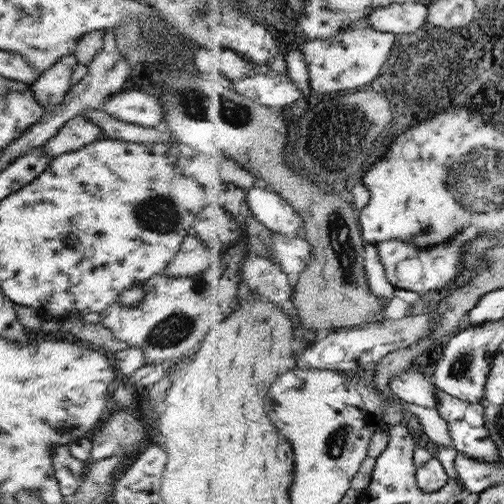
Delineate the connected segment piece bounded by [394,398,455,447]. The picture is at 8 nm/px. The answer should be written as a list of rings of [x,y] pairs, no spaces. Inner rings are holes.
[[[394,400],[408,413],[415,414],[420,418],[424,430],[431,440],[438,445],[438,447],[455,447],[454,439],[450,430],[450,423],[446,420],[441,412],[436,408],[426,408],[418,404],[410,403],[406,400]]]

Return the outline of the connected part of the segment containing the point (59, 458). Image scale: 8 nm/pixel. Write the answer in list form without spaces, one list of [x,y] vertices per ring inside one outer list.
[[[68,445],[52,446],[53,467],[55,477],[59,482],[59,489],[64,497],[76,492],[86,474],[88,465],[70,454]]]

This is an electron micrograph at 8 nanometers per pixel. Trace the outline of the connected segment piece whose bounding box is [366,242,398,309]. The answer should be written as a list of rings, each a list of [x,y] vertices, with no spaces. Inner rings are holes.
[[[374,243],[366,244],[366,263],[369,265],[367,275],[369,276],[369,283],[374,294],[385,298],[385,309],[389,302],[394,300],[397,296],[397,287],[392,284],[389,279],[388,271],[377,245]]]

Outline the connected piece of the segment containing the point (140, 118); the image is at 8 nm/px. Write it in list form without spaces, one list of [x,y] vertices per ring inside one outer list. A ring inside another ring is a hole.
[[[139,90],[116,92],[106,99],[103,109],[115,118],[142,127],[164,123],[163,106],[152,94]]]

